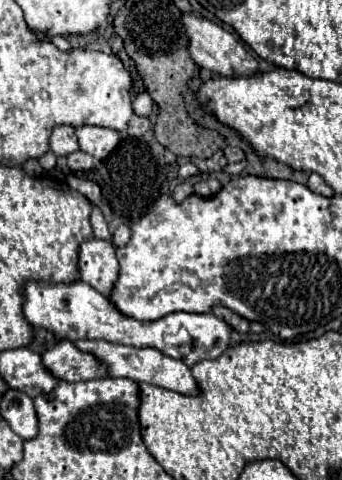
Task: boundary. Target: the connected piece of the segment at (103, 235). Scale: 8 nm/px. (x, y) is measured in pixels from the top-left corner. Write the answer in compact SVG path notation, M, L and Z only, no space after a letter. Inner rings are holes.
M94 206L90 216L90 222L95 238L107 240L111 242L113 246L115 246L112 241L112 235L109 232L107 222L105 221L105 218L99 207Z

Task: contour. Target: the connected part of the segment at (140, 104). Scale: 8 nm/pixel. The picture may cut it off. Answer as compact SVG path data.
M147 92L138 94L132 101L132 108L135 111L135 115L141 115L141 117L149 117L153 113L153 101Z

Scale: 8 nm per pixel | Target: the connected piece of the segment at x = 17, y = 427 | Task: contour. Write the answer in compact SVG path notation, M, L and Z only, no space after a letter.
M9 389L1 399L1 417L21 439L33 439L37 435L37 415L33 399L23 391Z

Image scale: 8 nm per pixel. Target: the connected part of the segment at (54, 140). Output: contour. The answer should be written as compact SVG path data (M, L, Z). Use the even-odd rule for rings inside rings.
M59 125L53 129L51 133L51 151L55 155L71 155L79 149L79 143L77 143L77 135L75 135L75 129L69 127L69 125Z

